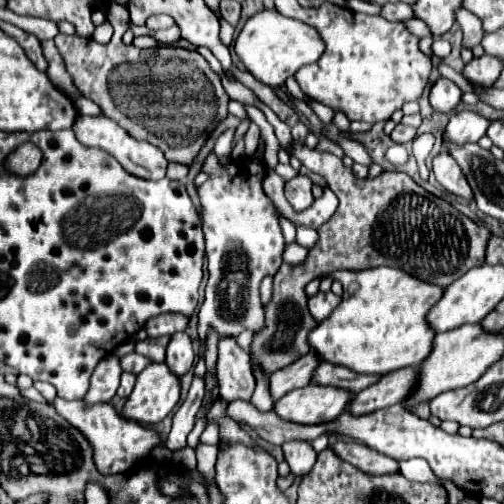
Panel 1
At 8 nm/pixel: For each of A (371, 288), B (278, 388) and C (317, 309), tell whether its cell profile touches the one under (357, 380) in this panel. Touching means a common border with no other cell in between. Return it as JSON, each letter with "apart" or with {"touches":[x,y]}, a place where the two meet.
{"A":{"touches":[350,368]},"B":{"touches":[314,371]},"C":"apart"}

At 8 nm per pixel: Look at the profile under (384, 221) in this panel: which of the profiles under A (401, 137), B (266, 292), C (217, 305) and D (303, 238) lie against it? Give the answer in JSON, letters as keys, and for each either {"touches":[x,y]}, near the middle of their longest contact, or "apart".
{"A":"apart","B":{"touches":[272,291]},"C":{"touches":[278,269]},"D":{"touches":[316,241]}}

